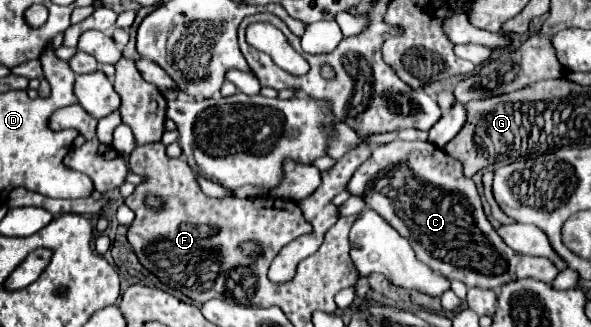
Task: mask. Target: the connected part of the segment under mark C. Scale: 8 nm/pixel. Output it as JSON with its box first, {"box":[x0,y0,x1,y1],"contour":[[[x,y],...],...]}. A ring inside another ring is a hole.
{"box":[346,140,558,290],"contour":[[[394,140],[386,146],[378,146],[372,150],[372,156],[368,162],[364,162],[348,182],[346,190],[352,196],[360,196],[368,208],[372,208],[376,214],[380,214],[400,236],[404,236],[412,250],[416,252],[418,260],[430,266],[432,270],[440,272],[448,280],[460,280],[468,288],[488,288],[496,290],[512,280],[522,280],[522,278],[536,278],[544,280],[550,284],[558,270],[556,266],[546,260],[546,258],[536,258],[536,256],[520,256],[518,252],[512,252],[496,230],[490,226],[484,210],[480,196],[476,192],[476,186],[470,178],[462,174],[462,164],[460,160],[448,156],[440,148],[436,148],[430,142],[404,142],[404,140]]]}

